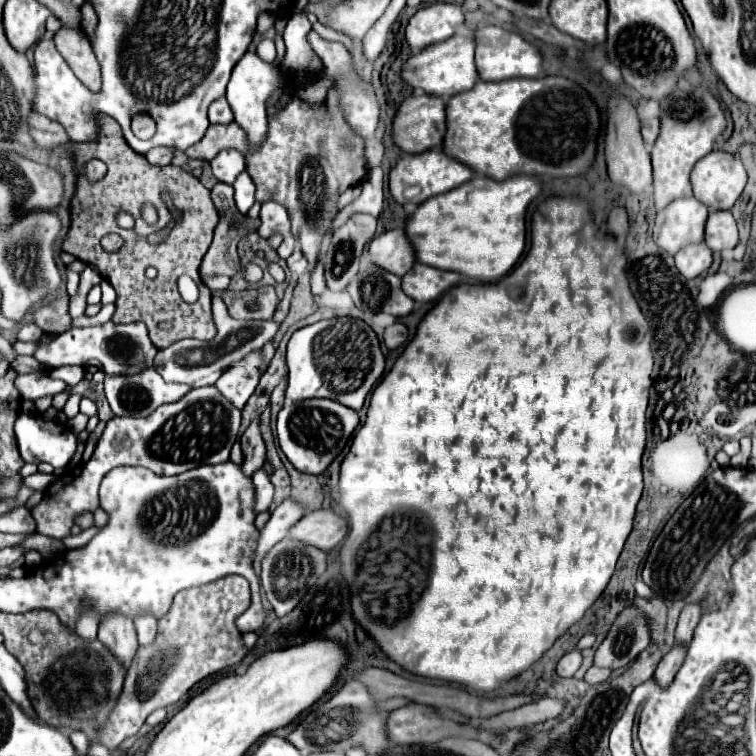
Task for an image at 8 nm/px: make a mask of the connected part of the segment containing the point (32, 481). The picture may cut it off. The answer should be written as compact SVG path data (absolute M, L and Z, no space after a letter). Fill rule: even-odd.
M37 472L37 474L33 474L33 476L27 476L27 478L23 478L23 484L27 486L27 488L31 488L31 490L47 490L47 486L53 482L53 474L41 474L41 472Z

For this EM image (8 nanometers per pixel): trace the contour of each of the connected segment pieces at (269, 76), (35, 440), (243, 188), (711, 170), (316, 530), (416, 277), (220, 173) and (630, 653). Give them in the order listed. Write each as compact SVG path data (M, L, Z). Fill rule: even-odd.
M247 52L233 68L225 96L235 114L235 122L239 122L239 126L247 132L251 146L257 146L267 132L267 100L271 98L273 92L279 90L281 86L279 82L281 82L281 72L275 68L275 64L263 62L255 52Z
M21 412L15 422L15 438L23 462L47 462L55 470L65 468L77 448L77 438L67 424L45 420L41 414Z
M243 172L235 180L233 188L235 188L235 204L237 204L237 210L241 214L247 214L247 210L255 204L255 184L253 184L253 180L249 178L247 172Z
M709 152L691 172L695 198L713 210L729 210L747 184L747 170L739 156Z
M333 510L307 512L295 526L291 526L287 538L293 542L303 542L305 546L315 546L329 552L347 536L347 522Z
M415 264L403 276L403 292L417 302L433 302L441 298L449 288L459 284L461 274L439 270L427 264Z
M223 150L211 160L215 178L225 184L233 182L233 172L237 172L237 166L245 166L243 156L237 150Z
M625 608L615 624L611 626L607 638L595 652L595 666L617 670L627 666L637 658L639 652L649 644L647 622L639 610Z

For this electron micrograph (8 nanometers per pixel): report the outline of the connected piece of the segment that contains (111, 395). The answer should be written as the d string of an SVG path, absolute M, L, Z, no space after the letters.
M149 366L137 376L105 376L105 396L115 416L149 416L161 404L177 402L187 392L191 392L191 386L183 386L177 382L173 384L163 382L163 378L159 378L153 366Z

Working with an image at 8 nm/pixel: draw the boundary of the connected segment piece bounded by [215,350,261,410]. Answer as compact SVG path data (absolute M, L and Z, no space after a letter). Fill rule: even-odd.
M261 352L249 354L245 360L231 366L217 382L215 388L233 404L243 410L249 396L255 392L259 384L259 364L261 364Z

